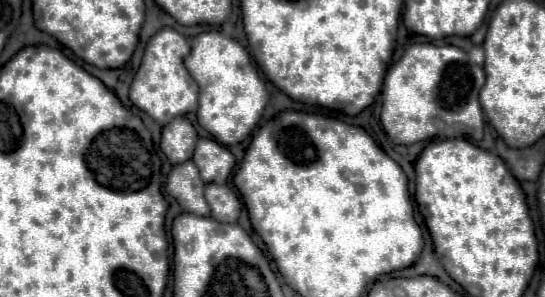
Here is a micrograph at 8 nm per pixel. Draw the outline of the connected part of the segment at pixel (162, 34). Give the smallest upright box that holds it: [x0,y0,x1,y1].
[130,28,198,126]

